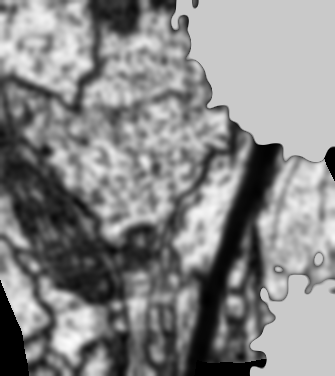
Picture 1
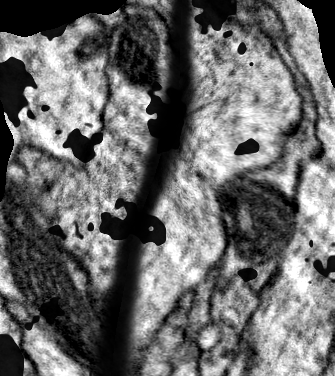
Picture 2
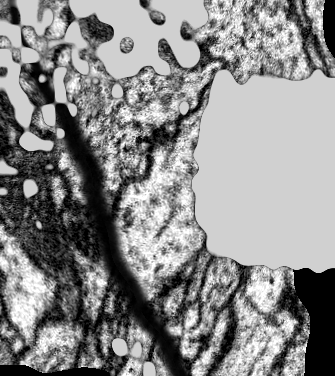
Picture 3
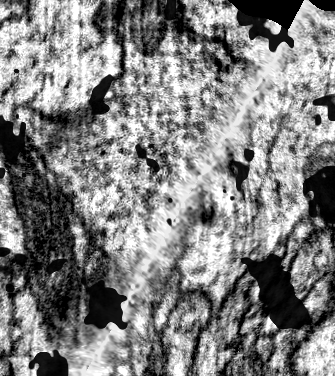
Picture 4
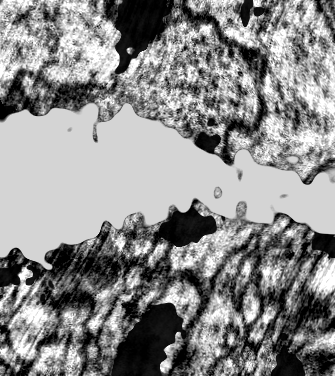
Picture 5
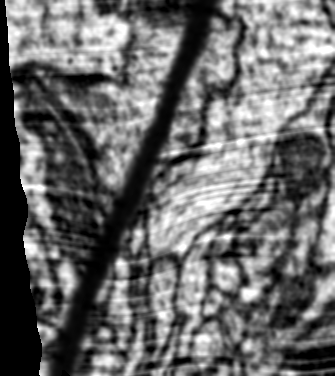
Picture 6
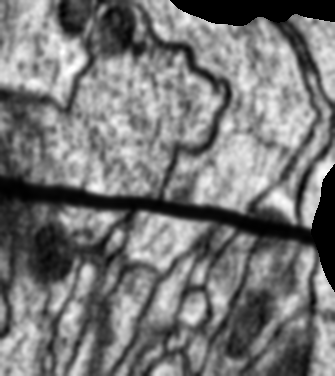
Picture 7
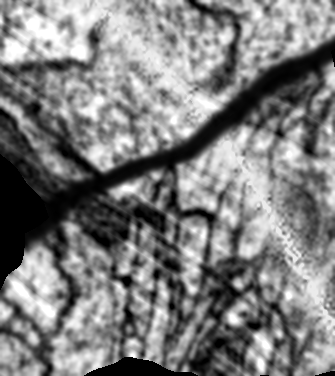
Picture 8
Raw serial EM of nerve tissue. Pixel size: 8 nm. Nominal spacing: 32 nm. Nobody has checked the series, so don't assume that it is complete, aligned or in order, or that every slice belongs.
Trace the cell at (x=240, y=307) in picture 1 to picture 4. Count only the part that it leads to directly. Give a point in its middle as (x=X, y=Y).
(x=264, y=344)

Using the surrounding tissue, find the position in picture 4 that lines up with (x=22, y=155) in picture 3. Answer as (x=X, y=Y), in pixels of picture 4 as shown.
(x=37, y=200)

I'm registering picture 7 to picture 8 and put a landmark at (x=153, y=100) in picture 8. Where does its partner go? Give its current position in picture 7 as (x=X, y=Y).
(x=115, y=143)

